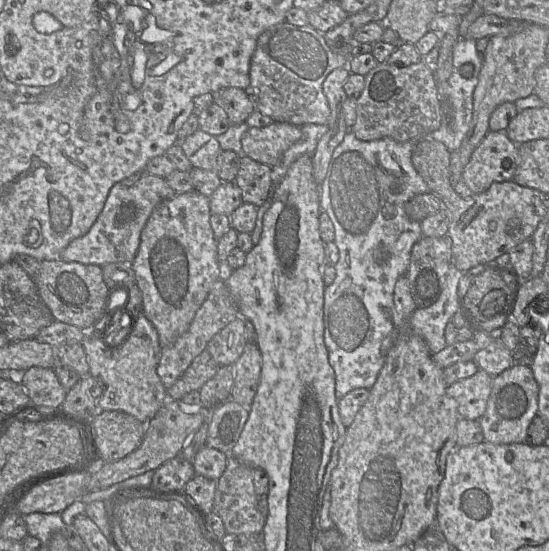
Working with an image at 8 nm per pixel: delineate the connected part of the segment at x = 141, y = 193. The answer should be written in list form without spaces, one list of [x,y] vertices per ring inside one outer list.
[[[145,170],[117,182],[110,189],[104,207],[89,231],[68,244],[61,260],[99,266],[115,262],[132,263],[139,248],[141,232],[153,209],[175,195],[164,178]]]

